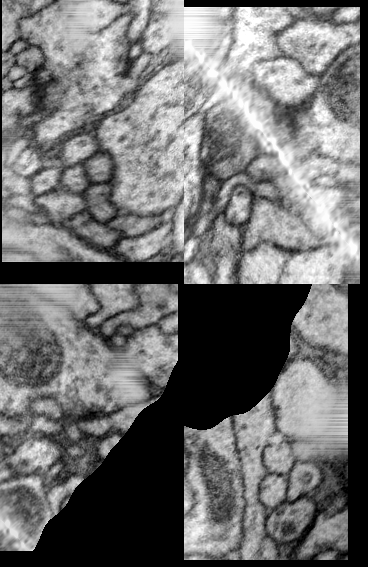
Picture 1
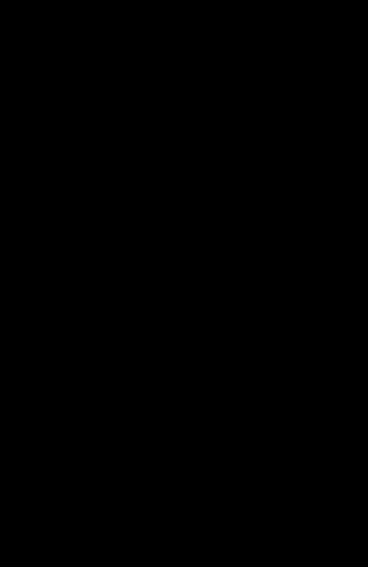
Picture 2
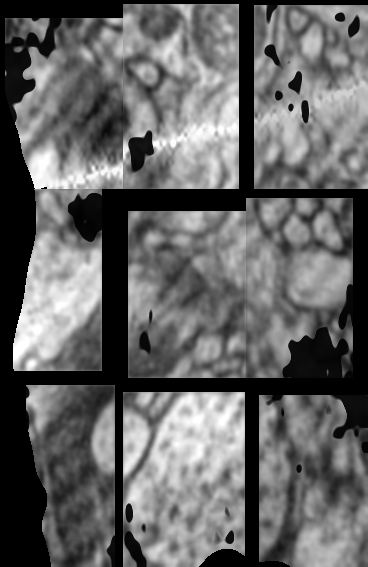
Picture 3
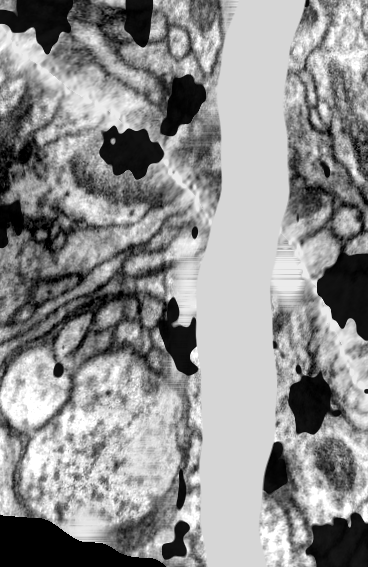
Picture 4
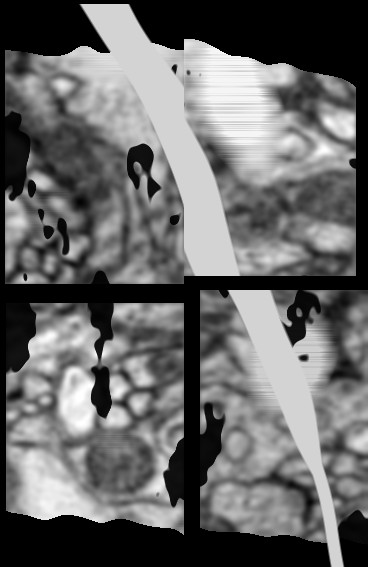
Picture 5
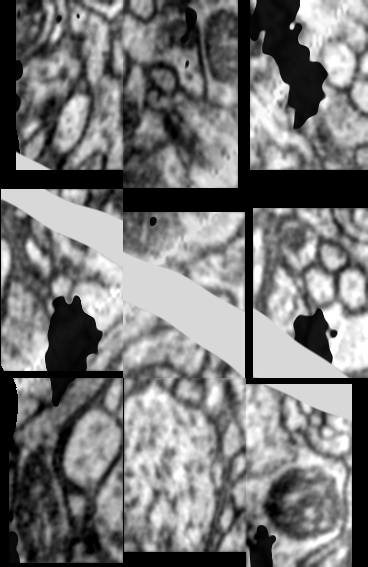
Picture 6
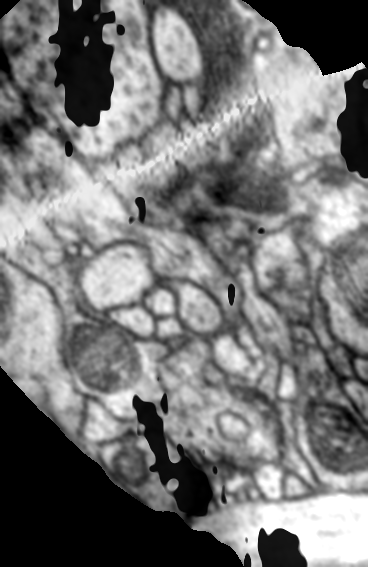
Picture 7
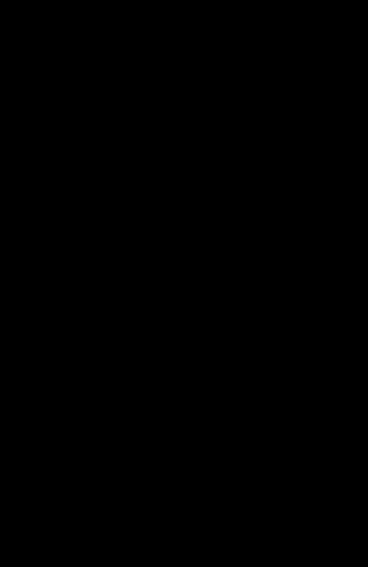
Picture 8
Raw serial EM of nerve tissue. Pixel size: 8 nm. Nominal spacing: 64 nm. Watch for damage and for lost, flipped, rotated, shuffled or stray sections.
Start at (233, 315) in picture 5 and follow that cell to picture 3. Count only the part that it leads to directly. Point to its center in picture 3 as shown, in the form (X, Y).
(271, 157)

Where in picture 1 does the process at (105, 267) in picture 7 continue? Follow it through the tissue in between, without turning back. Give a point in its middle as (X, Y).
(304, 402)

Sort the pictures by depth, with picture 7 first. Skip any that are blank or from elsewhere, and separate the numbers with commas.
7, 3, 5, 6, 4, 1

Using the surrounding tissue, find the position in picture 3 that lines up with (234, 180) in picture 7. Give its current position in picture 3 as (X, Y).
(189, 306)

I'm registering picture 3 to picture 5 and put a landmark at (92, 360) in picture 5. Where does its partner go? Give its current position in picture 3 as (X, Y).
(278, 271)

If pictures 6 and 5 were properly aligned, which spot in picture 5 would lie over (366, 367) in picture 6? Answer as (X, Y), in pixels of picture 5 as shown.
(57, 421)

